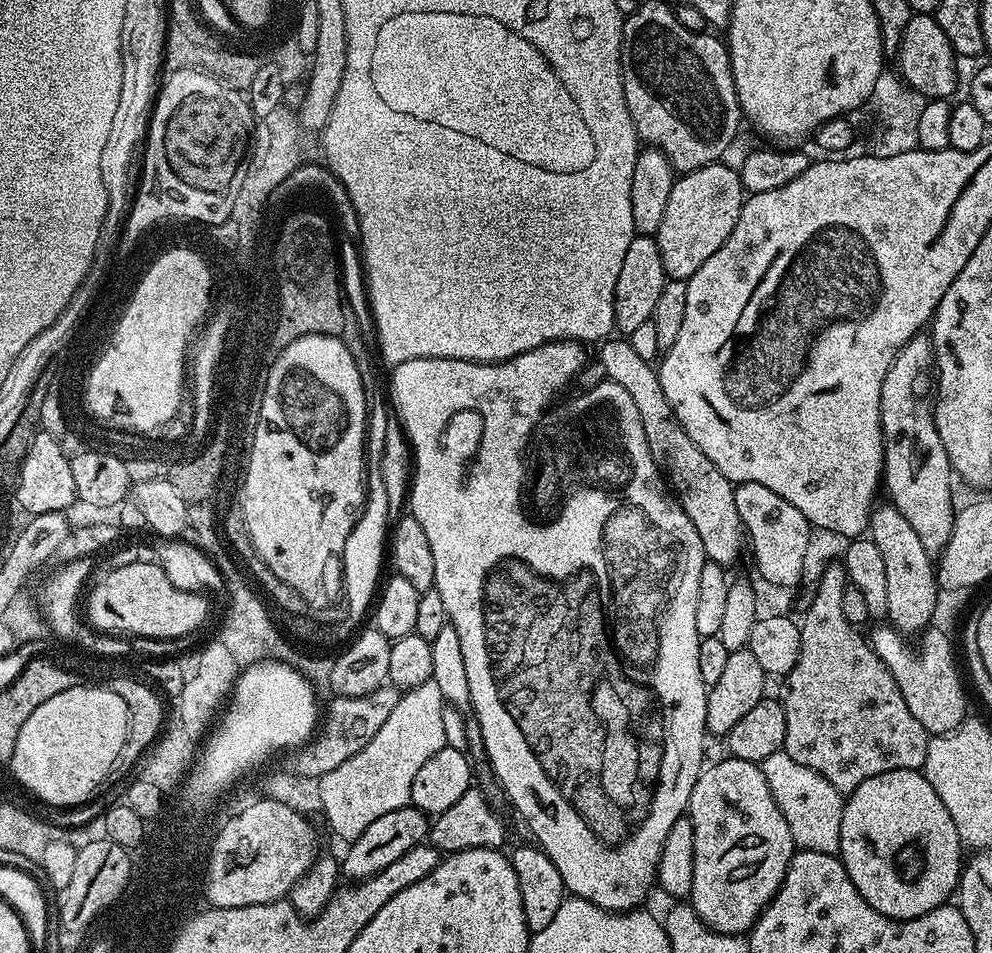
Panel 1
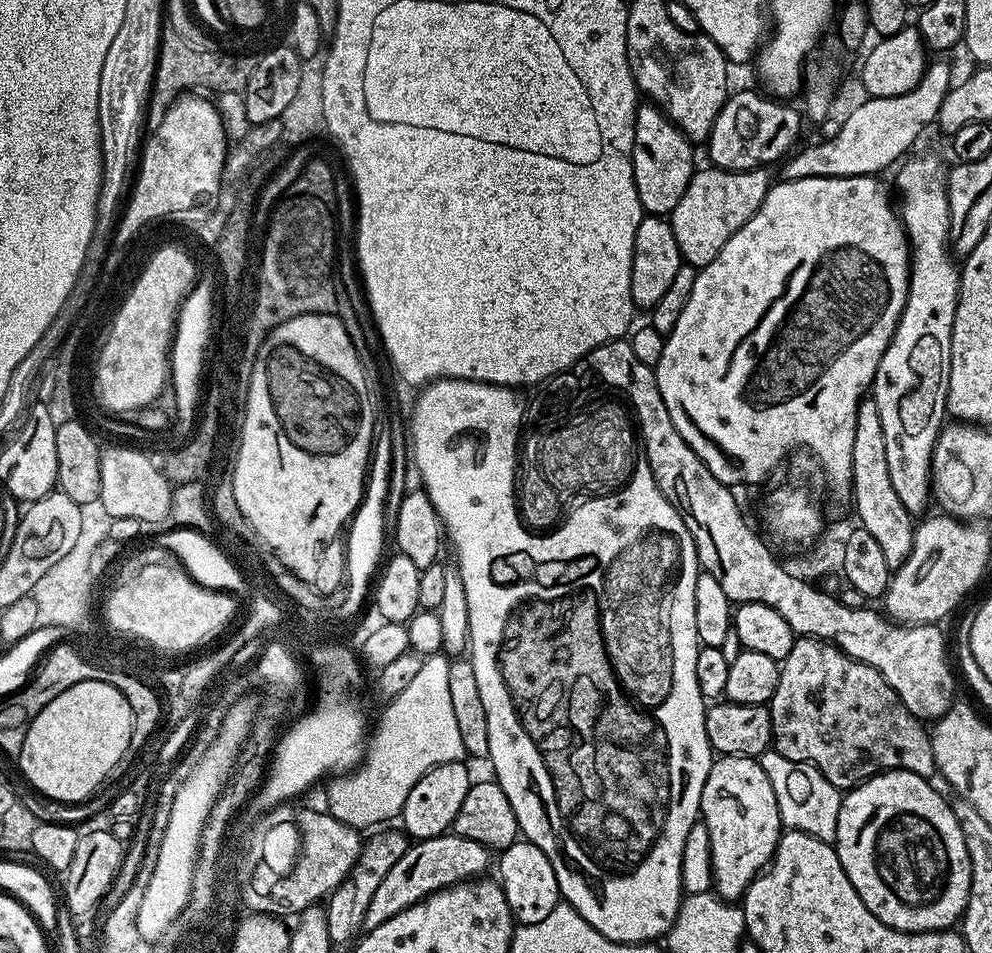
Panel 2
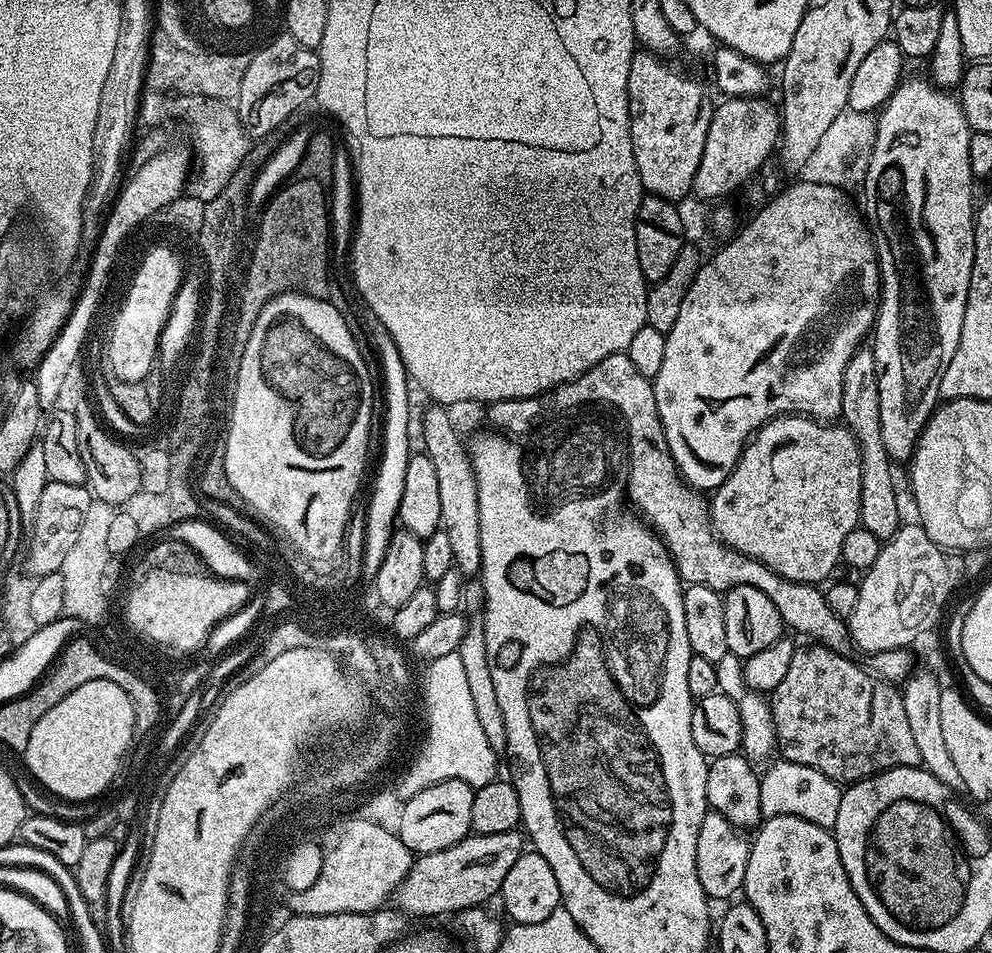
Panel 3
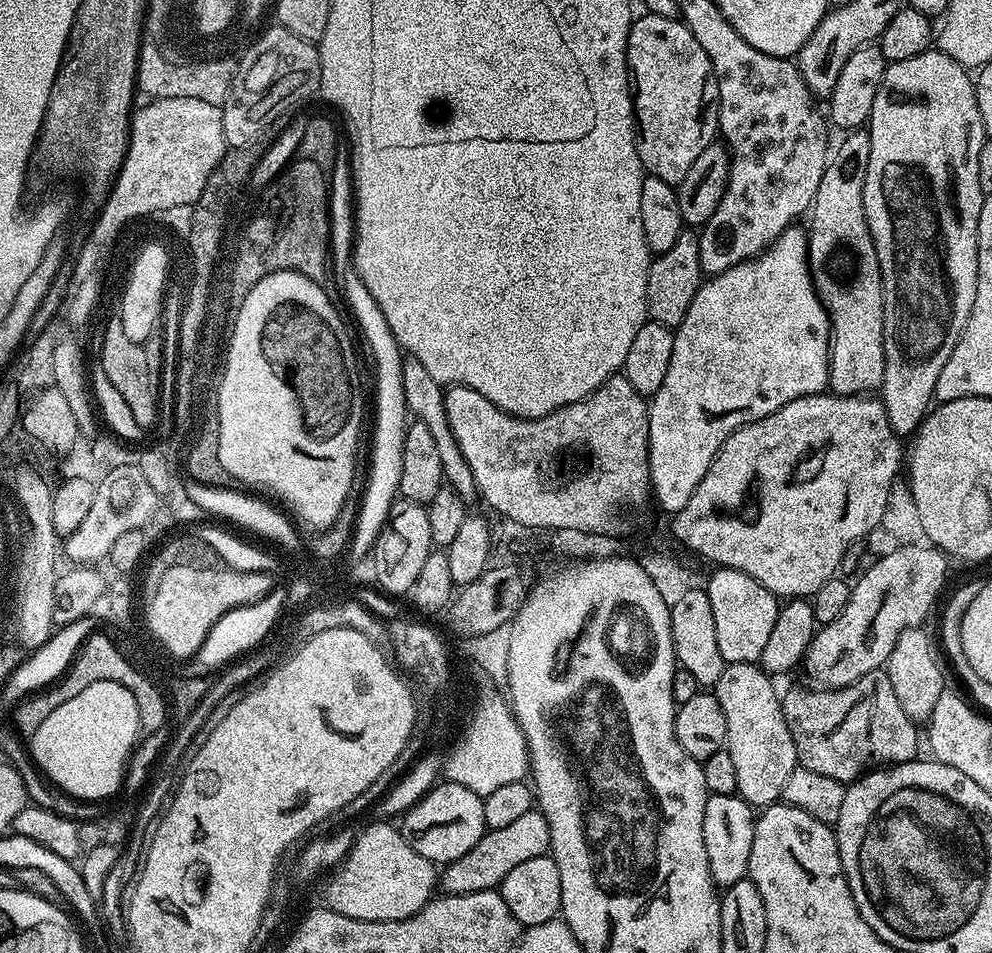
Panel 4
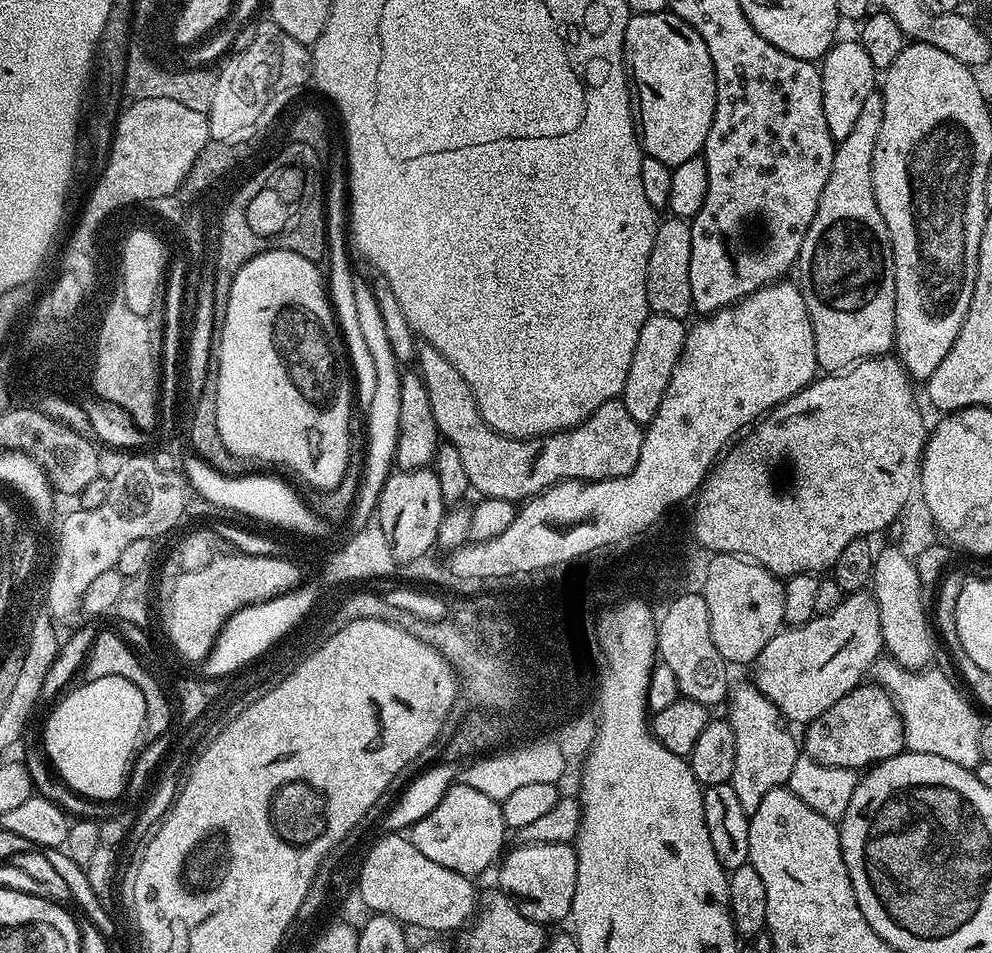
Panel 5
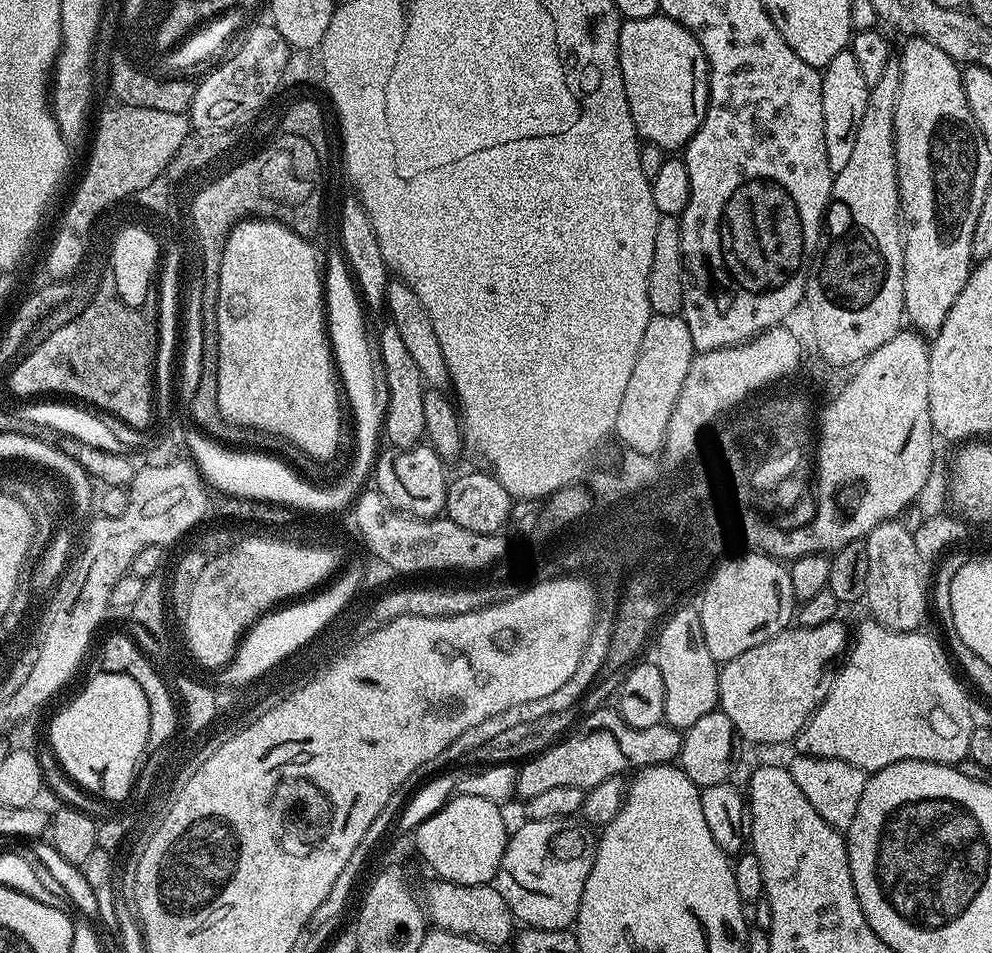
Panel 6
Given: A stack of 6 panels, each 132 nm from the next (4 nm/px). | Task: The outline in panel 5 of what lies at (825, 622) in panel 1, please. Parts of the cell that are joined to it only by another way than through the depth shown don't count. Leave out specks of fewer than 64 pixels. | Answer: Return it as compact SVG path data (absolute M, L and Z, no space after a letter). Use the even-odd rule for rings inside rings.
M875 682L861 683L860 687L834 702L826 714L818 714L818 718L811 720L803 732L803 755L814 758L814 762L822 766L867 770L886 758L894 758L906 748L904 722L900 719L896 701Z

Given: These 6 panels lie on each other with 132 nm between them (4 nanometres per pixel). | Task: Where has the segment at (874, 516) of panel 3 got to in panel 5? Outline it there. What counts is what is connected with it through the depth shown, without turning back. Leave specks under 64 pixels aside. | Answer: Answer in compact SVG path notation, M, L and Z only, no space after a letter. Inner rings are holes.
M879 91L872 92L870 98L862 105L862 111L854 121L854 127L847 138L842 138L836 146L834 162L830 170L830 178L826 178L826 186L822 186L822 198L818 198L818 210L810 222L810 230L806 230L806 238L802 242L800 259L798 261L798 287L802 298L806 302L808 317L814 330L814 350L816 351L816 363L825 373L839 374L862 360L870 360L878 356L891 353L896 343L896 327L894 326L894 314L896 313L896 291L894 290L894 262L892 261L892 239L886 230L886 222L882 218L882 210L878 210L878 202L874 202L874 182L872 181L872 159L874 158L874 146L878 138L878 130L882 130L882 118L884 117L884 97Z

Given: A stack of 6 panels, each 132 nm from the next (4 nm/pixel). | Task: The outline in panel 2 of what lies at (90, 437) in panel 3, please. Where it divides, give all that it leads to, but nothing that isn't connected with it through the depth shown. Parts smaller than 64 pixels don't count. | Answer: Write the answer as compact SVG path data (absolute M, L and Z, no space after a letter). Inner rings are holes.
M107 448L100 454L100 498L98 504L104 508L104 515L111 519L136 518L145 525L156 524L174 512L174 488L157 462L147 451L139 452L136 448Z

